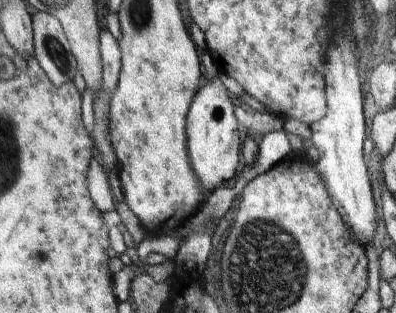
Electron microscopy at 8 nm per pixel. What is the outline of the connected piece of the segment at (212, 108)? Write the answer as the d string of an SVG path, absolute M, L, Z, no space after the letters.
M214 78L204 88L198 88L186 114L186 152L190 168L206 194L214 192L216 188L222 186L222 182L230 180L236 174L238 150L242 148L240 142L242 128L234 116L232 94L222 86L218 78Z

